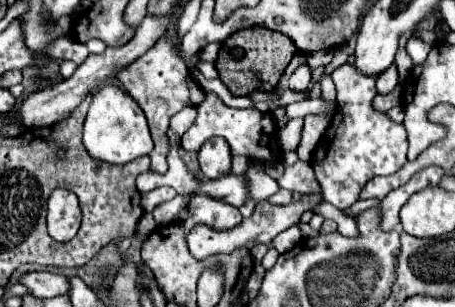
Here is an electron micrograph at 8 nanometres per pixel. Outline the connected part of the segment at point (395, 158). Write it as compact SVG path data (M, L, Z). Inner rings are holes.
M344 63L334 69L332 79L340 105L322 139L322 149L314 151L310 163L318 183L322 185L324 199L344 211L358 201L358 193L368 179L376 175L392 175L408 161L408 139L402 125L390 121L386 113L372 109L372 99L376 95L376 77L364 75L354 65ZM331 126L334 131L329 130Z

